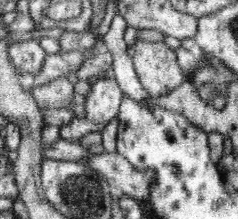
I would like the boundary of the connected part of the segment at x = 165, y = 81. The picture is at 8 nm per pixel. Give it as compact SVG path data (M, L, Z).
M137 41L134 49L133 68L153 99L168 95L188 80L176 60L176 52L165 42Z

